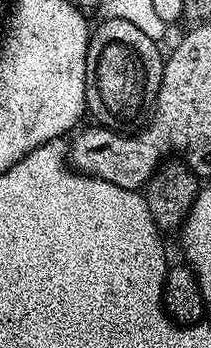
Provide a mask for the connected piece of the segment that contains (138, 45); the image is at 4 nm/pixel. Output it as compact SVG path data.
M104 17L102 21L99 27L96 25L92 29L91 43L87 46L86 109L98 125L109 130L131 132L142 127L155 109L165 54L159 51L160 43L145 36L137 24L109 17Z

